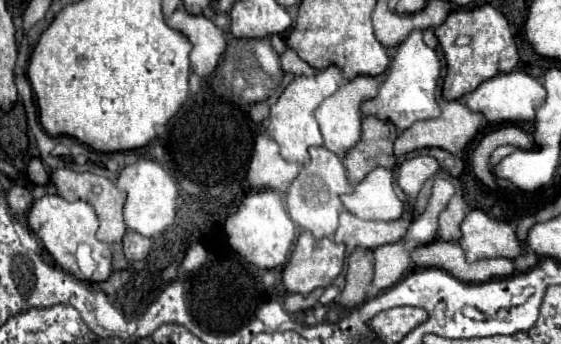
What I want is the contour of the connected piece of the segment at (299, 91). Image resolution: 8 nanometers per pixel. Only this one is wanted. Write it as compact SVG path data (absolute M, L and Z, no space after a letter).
M329 66L325 70L319 70L315 76L297 76L279 96L279 100L271 106L269 114L269 126L267 132L269 136L279 144L281 156L291 162L299 164L309 164L309 148L311 146L323 146L323 138L319 132L319 126L313 118L313 112L317 106L331 94L337 92L341 84L341 70L337 66Z

